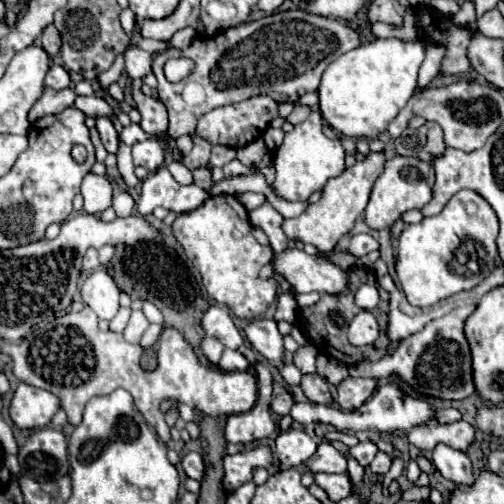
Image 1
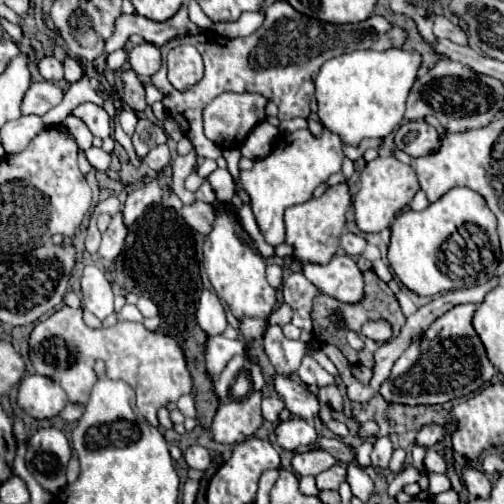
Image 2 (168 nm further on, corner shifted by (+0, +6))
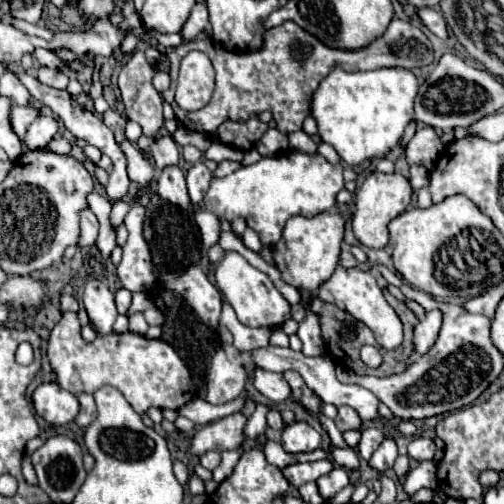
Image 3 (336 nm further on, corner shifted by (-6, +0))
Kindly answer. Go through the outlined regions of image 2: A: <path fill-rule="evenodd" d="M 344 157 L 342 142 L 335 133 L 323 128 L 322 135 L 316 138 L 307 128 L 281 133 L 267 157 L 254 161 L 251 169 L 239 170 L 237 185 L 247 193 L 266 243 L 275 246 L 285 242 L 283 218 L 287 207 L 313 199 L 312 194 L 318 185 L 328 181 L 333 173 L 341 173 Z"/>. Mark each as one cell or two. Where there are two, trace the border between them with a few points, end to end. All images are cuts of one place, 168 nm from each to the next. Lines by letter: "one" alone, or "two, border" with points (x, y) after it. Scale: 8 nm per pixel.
A: one

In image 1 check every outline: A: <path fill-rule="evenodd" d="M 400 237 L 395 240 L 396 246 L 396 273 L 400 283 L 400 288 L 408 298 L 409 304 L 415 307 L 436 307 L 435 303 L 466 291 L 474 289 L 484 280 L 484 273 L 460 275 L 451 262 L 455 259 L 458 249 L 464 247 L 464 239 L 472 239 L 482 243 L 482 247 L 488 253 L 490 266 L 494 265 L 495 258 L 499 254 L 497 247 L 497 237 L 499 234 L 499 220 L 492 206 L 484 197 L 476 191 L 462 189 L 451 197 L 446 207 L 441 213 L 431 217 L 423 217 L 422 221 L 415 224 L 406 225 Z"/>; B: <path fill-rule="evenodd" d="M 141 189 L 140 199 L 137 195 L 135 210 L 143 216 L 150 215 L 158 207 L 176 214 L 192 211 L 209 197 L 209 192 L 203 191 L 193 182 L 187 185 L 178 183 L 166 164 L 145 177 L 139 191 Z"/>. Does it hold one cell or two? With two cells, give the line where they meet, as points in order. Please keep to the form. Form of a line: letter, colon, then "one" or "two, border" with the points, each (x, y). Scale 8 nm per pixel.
A: one
B: one

